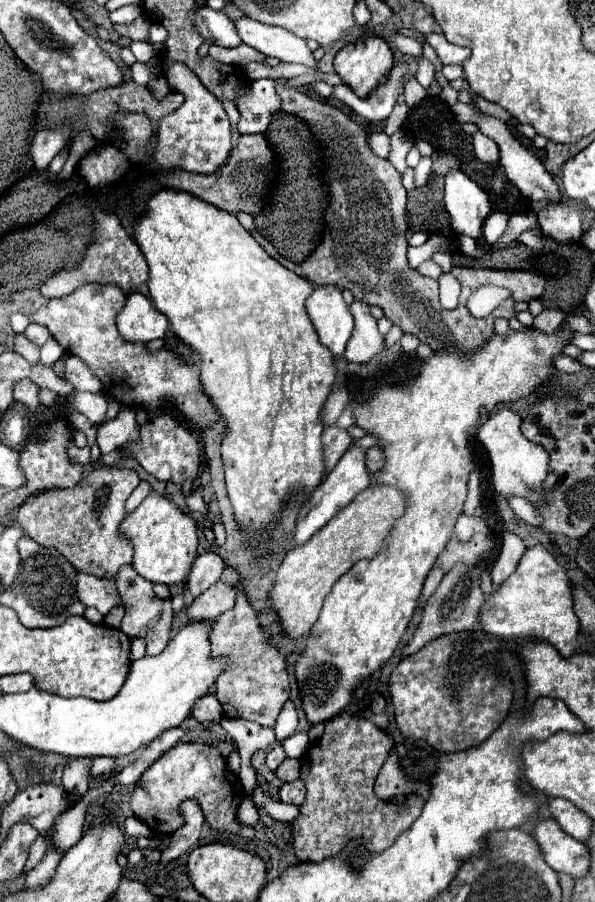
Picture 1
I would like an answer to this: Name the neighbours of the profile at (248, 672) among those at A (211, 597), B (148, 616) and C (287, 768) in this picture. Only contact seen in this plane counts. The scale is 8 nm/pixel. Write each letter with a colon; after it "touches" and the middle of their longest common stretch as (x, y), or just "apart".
A: touches (228, 609)
B: apart
C: apart

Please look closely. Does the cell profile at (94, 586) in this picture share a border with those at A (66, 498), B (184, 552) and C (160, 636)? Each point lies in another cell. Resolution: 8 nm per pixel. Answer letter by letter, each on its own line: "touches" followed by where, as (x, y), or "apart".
A: touches (94, 574)
B: apart
C: apart

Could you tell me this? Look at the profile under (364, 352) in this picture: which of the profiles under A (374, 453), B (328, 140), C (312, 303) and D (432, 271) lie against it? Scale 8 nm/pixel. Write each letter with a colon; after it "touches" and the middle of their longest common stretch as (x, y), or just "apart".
A: apart
B: touches (363, 301)
C: touches (352, 329)
D: apart

